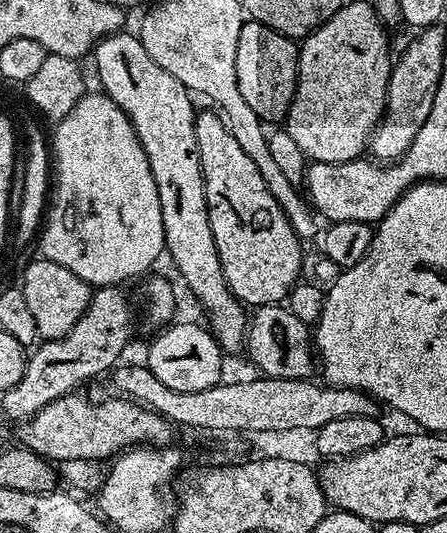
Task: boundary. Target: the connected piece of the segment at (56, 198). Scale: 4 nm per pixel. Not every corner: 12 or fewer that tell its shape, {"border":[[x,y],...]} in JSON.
{"border":[[86,93],[56,124],[40,254],[93,289],[165,251],[125,110]]}

